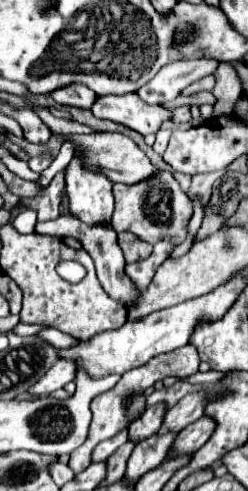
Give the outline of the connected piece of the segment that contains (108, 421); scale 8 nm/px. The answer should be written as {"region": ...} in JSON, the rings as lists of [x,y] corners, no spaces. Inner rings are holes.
{"region":[[[189,343],[189,345],[185,345],[185,347],[177,349],[177,351],[169,351],[169,353],[165,353],[165,355],[157,355],[155,359],[151,359],[151,361],[149,361],[147,365],[143,365],[143,367],[137,367],[137,369],[133,369],[133,371],[123,373],[123,377],[119,379],[119,383],[117,383],[111,391],[105,391],[105,393],[97,395],[97,399],[91,401],[93,421],[91,421],[89,437],[87,437],[87,441],[85,441],[81,447],[77,447],[77,451],[73,451],[73,455],[71,455],[71,459],[69,459],[67,465],[69,465],[75,473],[87,469],[89,463],[91,463],[89,455],[91,455],[93,447],[95,447],[99,441],[103,441],[103,439],[107,439],[107,437],[113,437],[113,435],[121,433],[125,427],[131,425],[133,417],[131,417],[129,411],[127,411],[127,403],[129,403],[133,397],[143,395],[149,387],[153,387],[157,381],[163,381],[165,377],[187,377],[187,375],[197,373],[199,367],[195,367],[195,365],[199,365],[199,363],[201,363],[199,353],[197,353],[197,349]]]}

